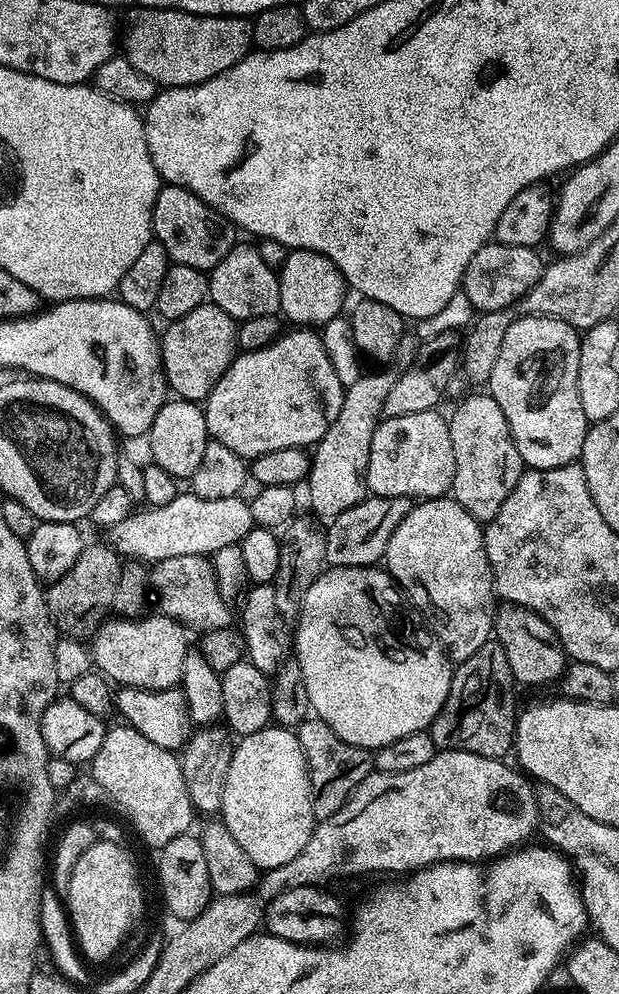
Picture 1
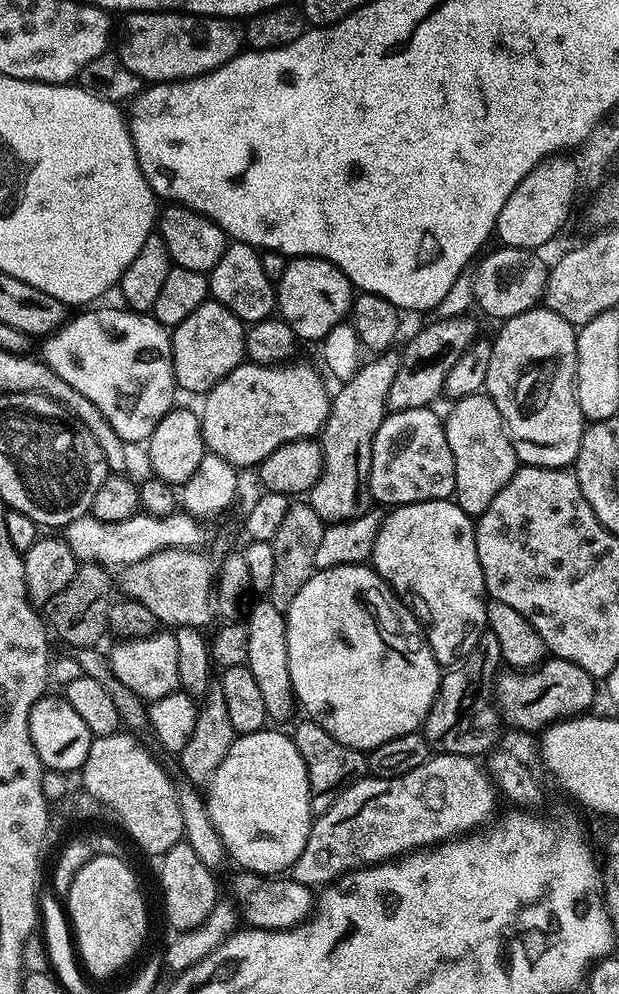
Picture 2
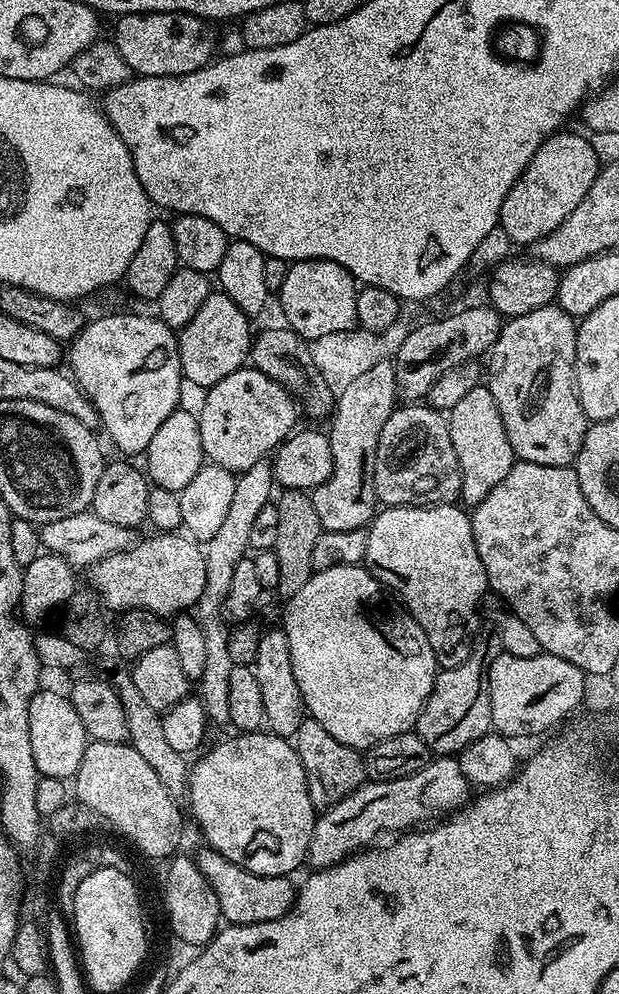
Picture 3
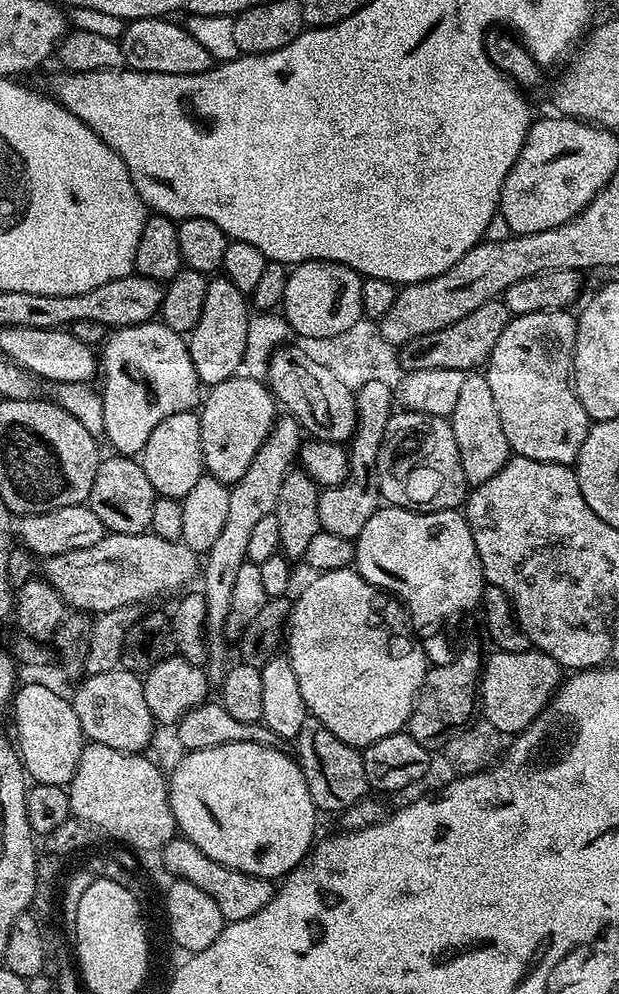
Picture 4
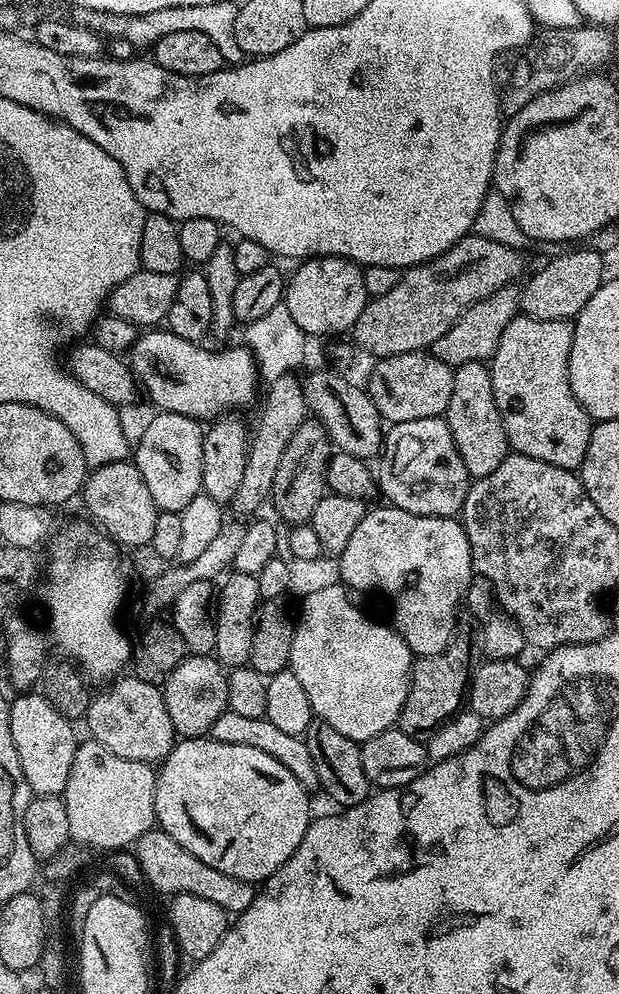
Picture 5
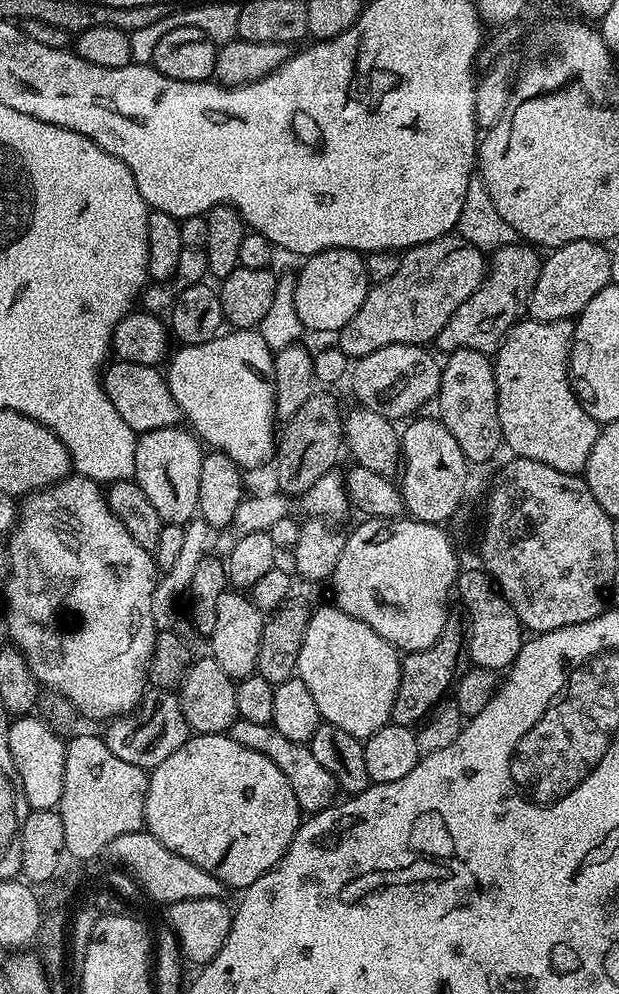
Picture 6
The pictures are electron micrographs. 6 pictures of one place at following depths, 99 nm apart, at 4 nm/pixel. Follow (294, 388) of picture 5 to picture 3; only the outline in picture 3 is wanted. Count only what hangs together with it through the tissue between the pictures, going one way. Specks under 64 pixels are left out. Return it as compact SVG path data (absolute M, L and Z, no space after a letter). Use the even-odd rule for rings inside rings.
M267 459L254 462L254 466L250 466L250 470L239 473L236 476L234 502L230 502L230 511L227 512L222 527L214 534L214 538L210 538L203 545L204 557L206 558L206 584L202 590L202 598L196 603L194 609L195 615L202 626L202 638L206 638L206 663L198 681L198 687L200 687L198 698L203 702L209 721L213 725L227 725L230 718L230 698L227 693L230 691L230 670L234 665L230 658L228 642L230 628L226 623L226 613L224 611L226 594L230 594L230 581L234 579L234 566L238 566L238 562L242 562L249 555L250 529L252 529L255 516L261 512L262 506L266 506L273 499L274 491L272 492L272 488L274 489L272 465Z

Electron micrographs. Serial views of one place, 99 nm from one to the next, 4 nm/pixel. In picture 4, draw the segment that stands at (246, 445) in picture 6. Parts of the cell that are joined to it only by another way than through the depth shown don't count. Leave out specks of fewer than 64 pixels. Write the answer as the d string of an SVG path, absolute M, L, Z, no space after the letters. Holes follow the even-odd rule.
M162 322L117 327L102 345L102 380L103 376L103 435L108 436L109 442L116 447L113 449L122 456L135 457L137 454L143 453L146 442L150 438L154 426L158 426L158 422L170 418L170 414L175 412L195 409L198 404L198 396L196 400L198 381L194 362L188 353L187 339L181 333L170 330L170 326L166 326Z

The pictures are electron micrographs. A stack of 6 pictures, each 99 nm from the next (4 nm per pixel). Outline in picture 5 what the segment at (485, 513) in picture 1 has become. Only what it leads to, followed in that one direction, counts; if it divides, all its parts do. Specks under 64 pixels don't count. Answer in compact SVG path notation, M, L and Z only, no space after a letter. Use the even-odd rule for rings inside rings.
M479 360L455 365L454 390L450 394L450 406L445 410L443 419L448 422L448 429L454 438L454 446L462 458L462 466L466 466L469 477L479 478L486 474L494 474L494 470L498 470L498 466L502 466L504 459L510 455L506 430L502 426L502 418L494 398L492 373L485 361Z

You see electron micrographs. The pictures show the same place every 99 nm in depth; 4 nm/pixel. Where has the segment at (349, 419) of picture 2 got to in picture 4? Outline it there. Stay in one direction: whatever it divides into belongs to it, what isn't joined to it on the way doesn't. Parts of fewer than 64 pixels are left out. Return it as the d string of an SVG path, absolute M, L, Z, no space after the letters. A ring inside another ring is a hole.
M367 382L355 389L356 394L356 433L347 445L348 479L338 486L321 491L318 498L318 518L323 531L338 534L338 538L355 541L362 526L381 507L380 483L376 477L376 459L382 446L386 422L390 422L394 411L394 388L386 382Z

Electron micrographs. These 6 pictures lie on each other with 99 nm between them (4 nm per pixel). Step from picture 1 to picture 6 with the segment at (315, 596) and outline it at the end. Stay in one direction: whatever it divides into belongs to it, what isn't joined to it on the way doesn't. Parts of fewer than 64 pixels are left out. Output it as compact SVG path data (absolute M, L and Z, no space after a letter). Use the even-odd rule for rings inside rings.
M328 602L325 608L317 607L313 611L306 626L306 638L302 638L296 676L306 682L306 690L314 694L314 703L318 706L323 723L338 726L341 730L346 730L346 734L367 738L391 721L394 698L398 694L401 659L398 649L386 642L382 634L374 634L374 630L370 630L366 622L350 618L350 614L336 607L335 603Z

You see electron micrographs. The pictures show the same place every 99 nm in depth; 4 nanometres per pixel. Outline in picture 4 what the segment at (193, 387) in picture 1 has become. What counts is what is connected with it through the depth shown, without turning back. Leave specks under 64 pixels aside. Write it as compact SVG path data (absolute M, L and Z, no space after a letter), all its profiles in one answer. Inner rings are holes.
M222 274L209 279L206 286L206 303L202 305L202 318L187 337L188 353L194 362L197 381L211 386L226 382L241 371L240 363L246 348L247 326L250 319L250 304L245 293L234 286Z

